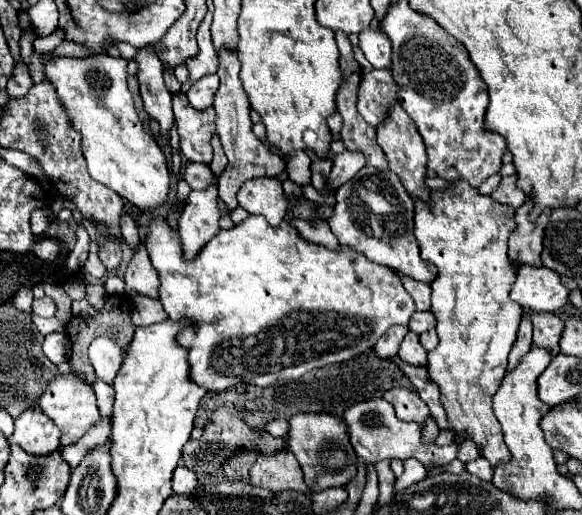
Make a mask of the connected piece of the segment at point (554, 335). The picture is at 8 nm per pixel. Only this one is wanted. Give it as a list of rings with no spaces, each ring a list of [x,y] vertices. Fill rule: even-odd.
[[[524,308],[524,312],[532,318],[532,324],[534,324],[534,344],[550,348],[552,356],[556,356],[558,354],[558,338],[564,328],[562,318],[556,314],[550,314],[550,312],[536,312],[530,308]]]

